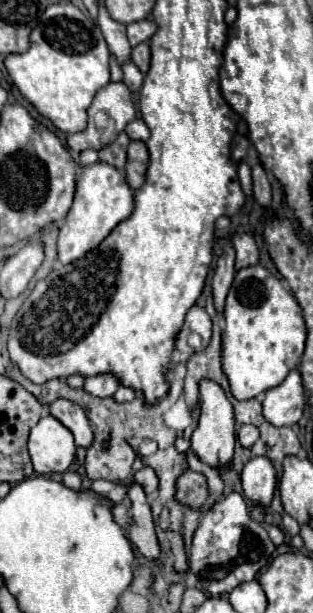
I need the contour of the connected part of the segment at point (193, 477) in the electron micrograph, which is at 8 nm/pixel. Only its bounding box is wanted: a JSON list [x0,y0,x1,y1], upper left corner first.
[176,470,208,510]

